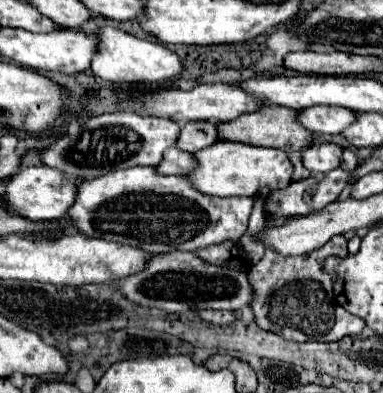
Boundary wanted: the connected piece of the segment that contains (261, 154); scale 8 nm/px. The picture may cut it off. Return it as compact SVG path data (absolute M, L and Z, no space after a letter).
M215 142L213 146L195 152L193 158L197 166L187 172L187 178L195 190L207 196L255 196L263 186L279 190L281 186L289 186L293 174L293 164L289 162L287 154L277 148L255 148L239 142Z

